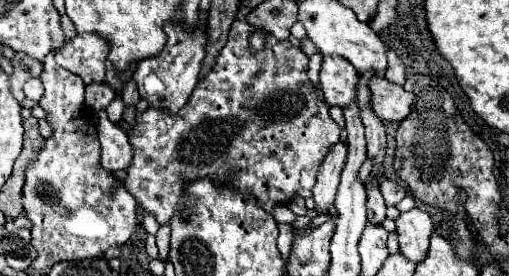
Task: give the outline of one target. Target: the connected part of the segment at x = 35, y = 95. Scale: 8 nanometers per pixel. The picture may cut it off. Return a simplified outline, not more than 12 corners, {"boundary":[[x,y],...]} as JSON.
{"boundary":[[29,80],[23,86],[25,98],[39,102],[43,96],[41,80]]}

